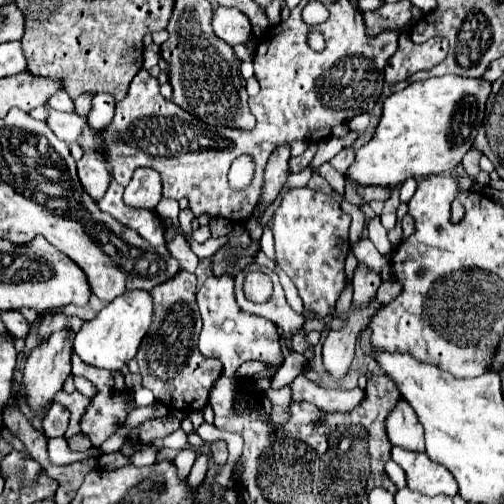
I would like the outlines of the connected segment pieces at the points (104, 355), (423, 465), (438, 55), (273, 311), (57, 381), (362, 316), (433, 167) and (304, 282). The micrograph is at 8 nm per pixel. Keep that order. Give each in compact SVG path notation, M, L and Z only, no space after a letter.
M134 289L130 293L122 293L122 297L110 301L92 321L84 323L84 327L74 339L74 351L88 365L112 371L124 369L128 361L136 357L140 341L146 335L146 329L150 329L152 315L154 315L154 303L148 291Z
M402 447L392 449L392 459L406 471L408 487L426 495L458 495L454 475L438 461L430 461L426 453L406 451Z
M402 33L400 47L388 59L384 69L386 83L396 85L400 81L406 81L420 69L432 69L434 65L444 61L446 55L448 55L448 41L444 37L434 37L422 45L416 45L410 41L408 33Z
M246 272L238 273L238 277L234 279L234 289L236 289L236 301L238 301L238 307L242 311L248 311L252 315L262 315L266 319L270 319L272 323L276 323L284 333L298 333L302 323L304 323L304 317L294 313L292 307L286 303L286 297L284 297L284 289L280 285L280 279L276 273L271 273L271 280L274 286L274 293L272 297L268 299L268 303L264 305L256 305L252 301L248 301L242 293L242 281L246 277Z
M66 331L62 333L54 333L46 343L40 343L32 349L32 353L26 359L26 367L24 367L24 391L26 391L26 403L34 413L40 413L42 409L46 409L54 395L58 391L62 391L64 381L70 377L70 337Z
M374 301L370 307L362 307L362 309L352 309L348 315L348 321L342 329L330 331L328 337L324 339L322 345L322 363L326 373L332 379L342 379L348 369L350 363L354 359L354 343L356 343L356 335L366 329L370 315L374 315L380 309L380 301Z
M458 75L430 77L412 81L406 89L392 93L384 101L382 119L370 143L356 151L356 159L348 169L348 177L358 185L394 187L408 177L422 179L452 171L472 147L482 125L486 99L492 85L486 79L466 79Z
M308 187L290 189L280 201L274 213L272 231L276 239L276 259L298 287L298 295L304 301L306 311L324 319L334 313L336 301L346 287L344 261L348 255L348 229L350 215L340 207L334 195L326 195Z

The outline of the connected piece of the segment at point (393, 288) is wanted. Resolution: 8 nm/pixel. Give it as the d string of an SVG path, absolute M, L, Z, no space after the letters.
M382 283L382 285L378 287L378 299L380 299L382 303L392 301L398 293L400 293L400 285L396 285L396 283Z

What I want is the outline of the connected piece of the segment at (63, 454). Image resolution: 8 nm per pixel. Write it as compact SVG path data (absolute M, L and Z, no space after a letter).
M56 437L56 439L48 439L48 457L54 465L68 465L68 463L74 463L74 461L80 461L88 455L84 453L76 453L76 451L70 451L68 443L64 437Z

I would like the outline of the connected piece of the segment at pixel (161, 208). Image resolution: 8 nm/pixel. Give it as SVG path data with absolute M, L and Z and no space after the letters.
M162 197L155 208L156 212L163 217L168 217L175 227L178 227L179 203L176 200Z

